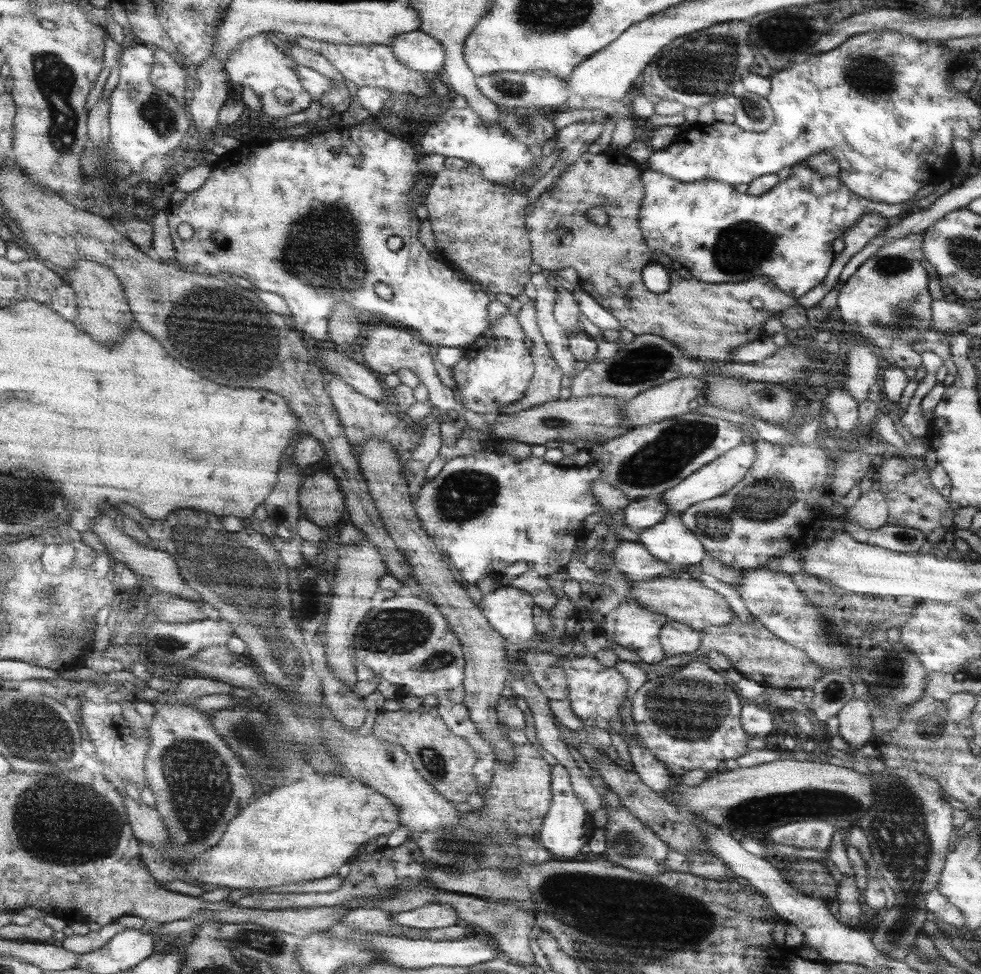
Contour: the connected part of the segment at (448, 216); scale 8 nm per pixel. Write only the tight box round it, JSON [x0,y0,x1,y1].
[424,162,537,297]

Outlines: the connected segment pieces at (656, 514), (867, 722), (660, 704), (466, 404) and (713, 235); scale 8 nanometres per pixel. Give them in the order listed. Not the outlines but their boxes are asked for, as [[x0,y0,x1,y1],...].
[[618,497,668,533],[835,698,871,749],[630,659,749,779],[453,311,533,415],[637,161,914,299]]

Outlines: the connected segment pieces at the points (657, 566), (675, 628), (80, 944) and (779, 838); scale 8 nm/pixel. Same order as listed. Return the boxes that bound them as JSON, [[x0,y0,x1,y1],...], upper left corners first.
[[611,541,675,582],[658,620,701,657],[62,922,125,955],[769,821,837,853]]

